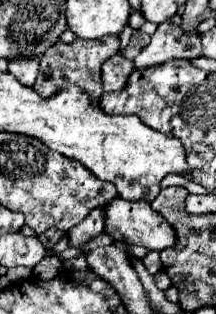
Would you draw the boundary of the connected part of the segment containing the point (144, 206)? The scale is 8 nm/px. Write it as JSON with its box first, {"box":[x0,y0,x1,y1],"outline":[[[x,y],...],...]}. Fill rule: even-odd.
{"box":[105,197,177,251],"outline":[[[115,197],[105,207],[109,207],[109,219],[105,219],[105,231],[115,241],[141,245],[141,247],[145,247],[149,251],[163,251],[167,247],[175,247],[177,245],[177,235],[175,235],[173,227],[157,211],[153,211],[151,203],[147,203],[147,201],[127,203],[121,197]]]}

